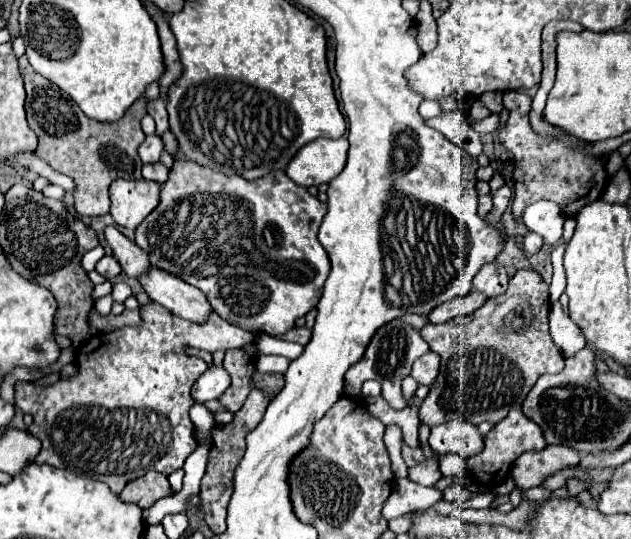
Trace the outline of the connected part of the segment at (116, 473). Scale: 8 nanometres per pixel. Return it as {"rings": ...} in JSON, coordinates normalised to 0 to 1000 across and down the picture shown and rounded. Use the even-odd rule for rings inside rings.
{"rings":[[[247,560],[228,568],[222,605],[197,605],[171,620],[146,623],[127,646],[120,660],[124,694],[111,705],[92,705],[73,720],[60,720],[51,709],[25,712],[25,753],[32,753],[38,768],[54,772],[54,787],[44,798],[67,816],[67,835],[57,846],[57,857],[73,857],[117,879],[155,887],[184,917],[190,917],[206,891],[222,887],[238,872],[269,883],[273,876],[285,872],[295,850],[314,831],[314,820],[304,805],[298,757],[307,746],[301,720],[307,705],[326,690],[326,672],[311,660],[295,660],[292,642],[342,653],[380,646],[393,635],[403,635],[403,620],[352,594],[345,583],[336,583],[330,601],[304,601],[301,594],[269,583],[269,575]]]}

